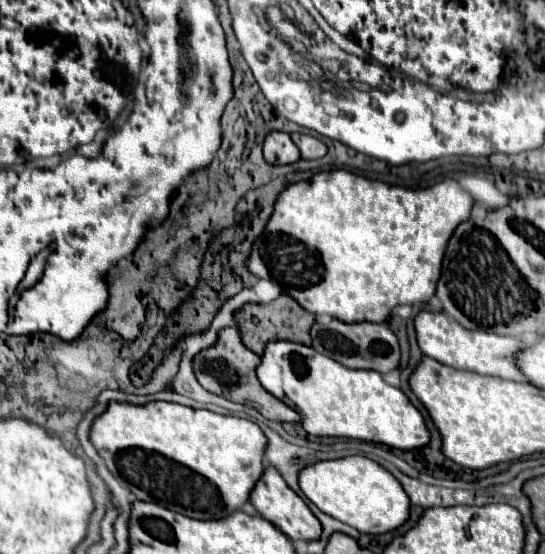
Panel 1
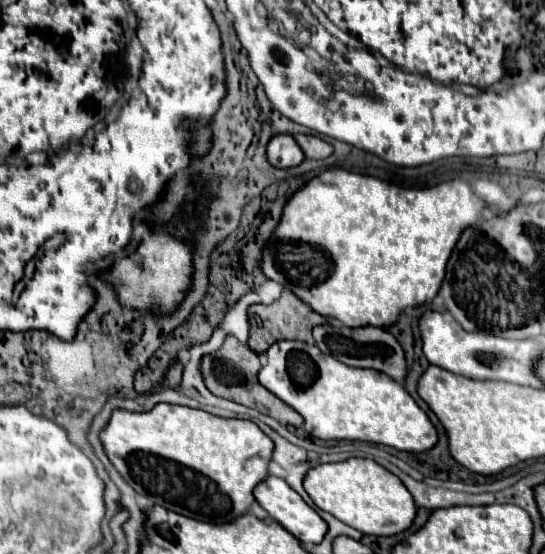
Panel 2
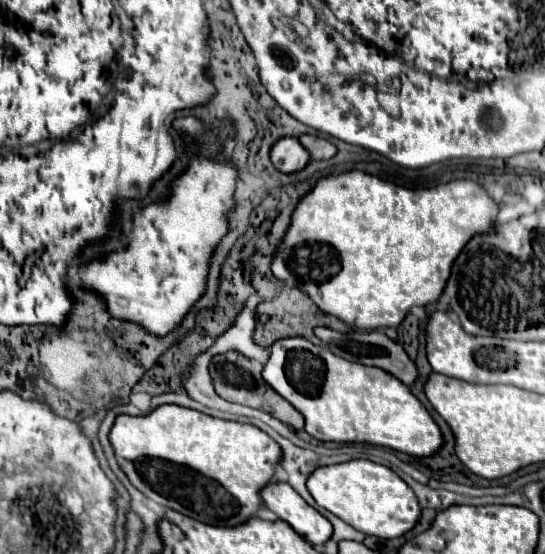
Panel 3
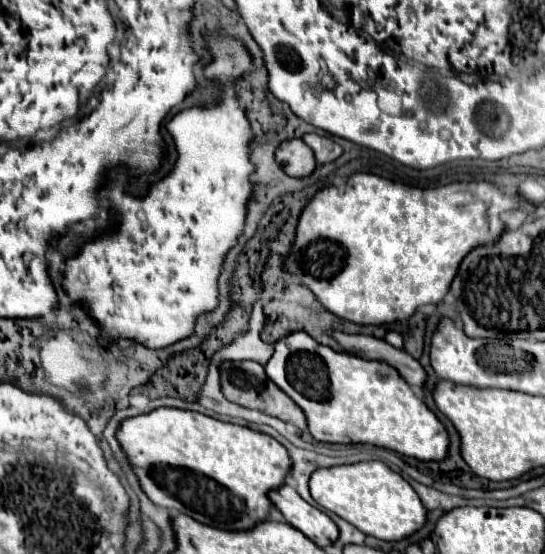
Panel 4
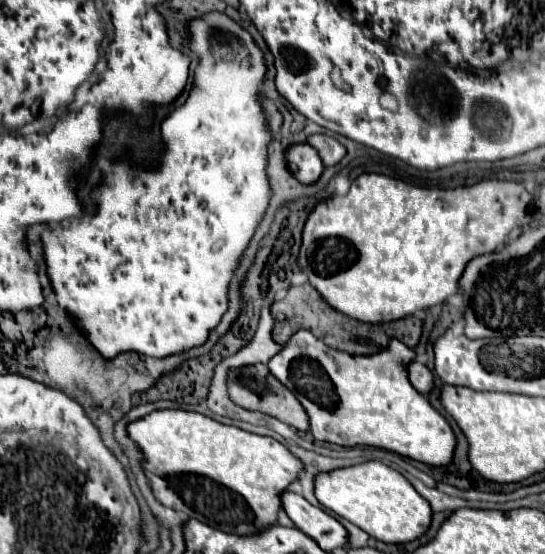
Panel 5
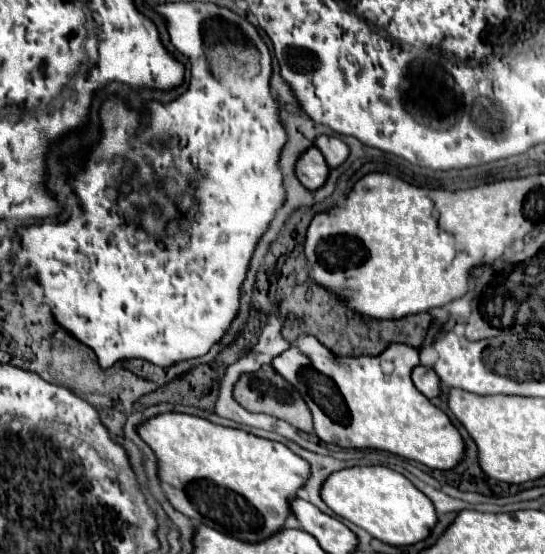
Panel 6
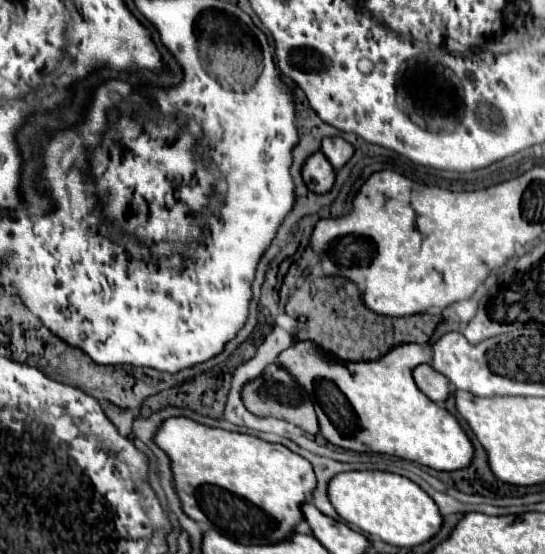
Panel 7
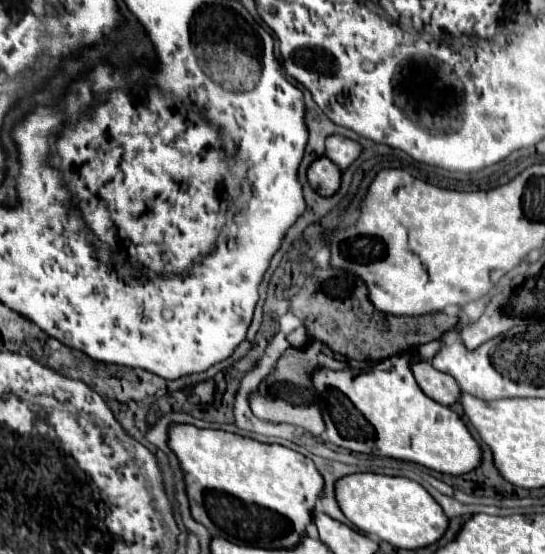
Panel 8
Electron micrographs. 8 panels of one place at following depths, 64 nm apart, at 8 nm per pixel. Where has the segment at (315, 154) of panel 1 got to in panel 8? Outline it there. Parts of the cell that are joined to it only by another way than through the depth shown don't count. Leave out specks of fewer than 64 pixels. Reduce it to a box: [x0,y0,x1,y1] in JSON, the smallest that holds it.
[326,136,360,170]

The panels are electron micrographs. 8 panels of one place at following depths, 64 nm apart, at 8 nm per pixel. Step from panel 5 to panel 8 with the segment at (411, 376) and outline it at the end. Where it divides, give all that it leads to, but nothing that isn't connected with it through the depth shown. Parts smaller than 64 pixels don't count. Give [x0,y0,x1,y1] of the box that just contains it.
[414,362,460,406]

